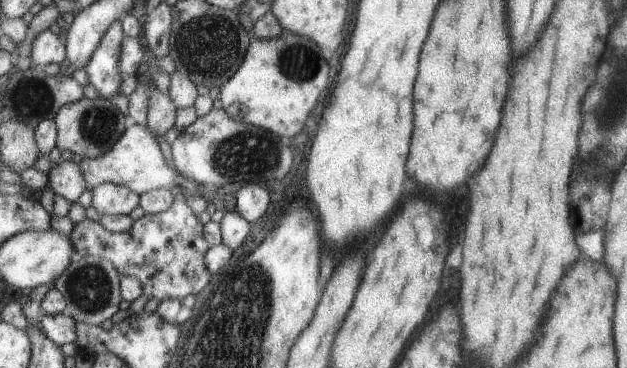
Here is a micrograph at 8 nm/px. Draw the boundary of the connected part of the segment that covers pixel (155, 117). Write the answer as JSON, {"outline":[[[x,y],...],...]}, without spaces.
{"outline":[[[152,84],[150,111],[148,113],[148,123],[146,128],[153,133],[157,139],[162,139],[163,134],[167,133],[167,131],[175,125],[177,108],[178,107],[169,91],[164,95]]]}

